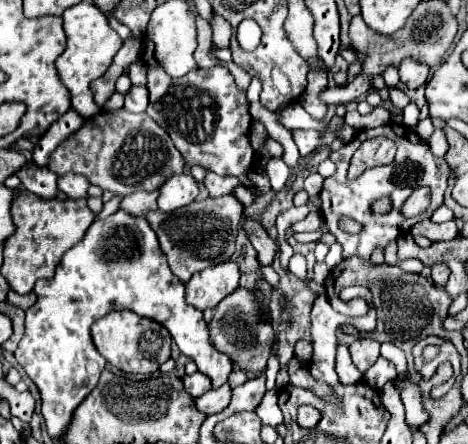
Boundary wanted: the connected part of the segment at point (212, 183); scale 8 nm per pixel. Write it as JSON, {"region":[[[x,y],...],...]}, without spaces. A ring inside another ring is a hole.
{"region":[[[208,172],[206,178],[204,178],[204,184],[206,184],[210,196],[226,196],[226,194],[230,194],[240,182],[238,182],[236,178],[226,178],[226,176]]]}

